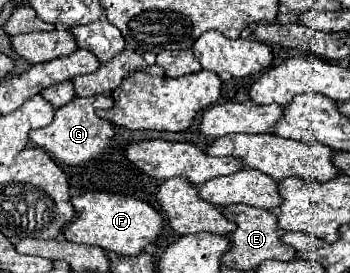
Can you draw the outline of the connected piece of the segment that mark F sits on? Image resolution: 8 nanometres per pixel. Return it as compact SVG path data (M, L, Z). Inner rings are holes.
M89 191L73 197L71 203L77 217L73 223L65 225L61 233L65 235L65 239L73 243L97 245L117 255L135 255L143 251L149 243L153 243L163 229L161 213L155 211L149 203L129 195Z

